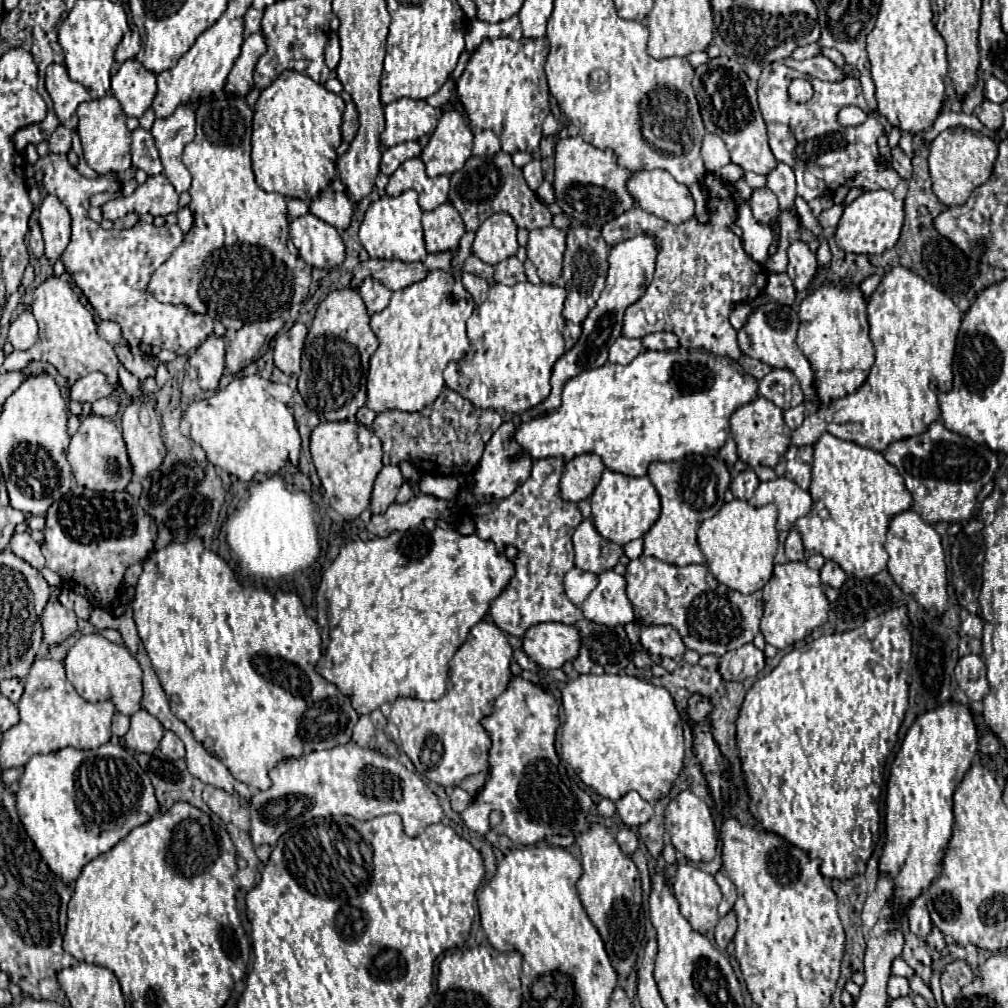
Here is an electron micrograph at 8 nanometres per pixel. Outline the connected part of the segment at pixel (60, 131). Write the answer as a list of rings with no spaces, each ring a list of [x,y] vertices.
[[[59,125],[49,139],[49,151],[51,153],[67,153],[69,149],[71,149],[71,131],[67,127]]]

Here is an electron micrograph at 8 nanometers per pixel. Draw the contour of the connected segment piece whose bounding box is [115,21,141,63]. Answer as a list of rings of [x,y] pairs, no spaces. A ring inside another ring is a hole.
[[[133,21],[129,23],[129,31],[125,33],[125,37],[121,39],[121,45],[117,47],[115,51],[115,59],[119,63],[127,61],[127,59],[133,59],[137,53],[139,53],[141,45],[139,45],[139,33],[137,33],[137,25],[133,25]]]

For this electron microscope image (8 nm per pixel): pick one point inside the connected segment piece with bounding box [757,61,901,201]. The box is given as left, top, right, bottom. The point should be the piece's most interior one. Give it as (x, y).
(806, 137)

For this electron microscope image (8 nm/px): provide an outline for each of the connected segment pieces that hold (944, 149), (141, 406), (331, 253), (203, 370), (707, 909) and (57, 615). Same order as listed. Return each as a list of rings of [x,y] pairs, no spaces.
[[[962,127],[945,129],[929,145],[929,175],[933,181],[933,193],[947,207],[963,205],[969,193],[989,179],[989,175],[993,173],[995,159],[997,145],[991,137],[985,137],[967,128],[964,130]]]
[[[133,401],[123,413],[121,427],[133,473],[137,477],[147,477],[163,463],[165,457],[161,421],[157,419],[153,405]]]
[[[305,213],[293,219],[289,227],[291,241],[307,265],[331,269],[343,263],[345,243],[333,225],[321,221],[313,213]]]
[[[209,335],[195,355],[189,355],[189,377],[205,391],[215,391],[225,369],[225,343],[221,337]]]
[[[689,863],[679,865],[673,893],[679,901],[683,917],[691,923],[691,927],[703,935],[713,933],[719,921],[717,905],[721,901],[721,891],[713,875],[707,875]]]
[[[49,601],[41,615],[41,625],[43,645],[57,647],[77,631],[77,617],[71,609],[65,609],[59,601]]]

